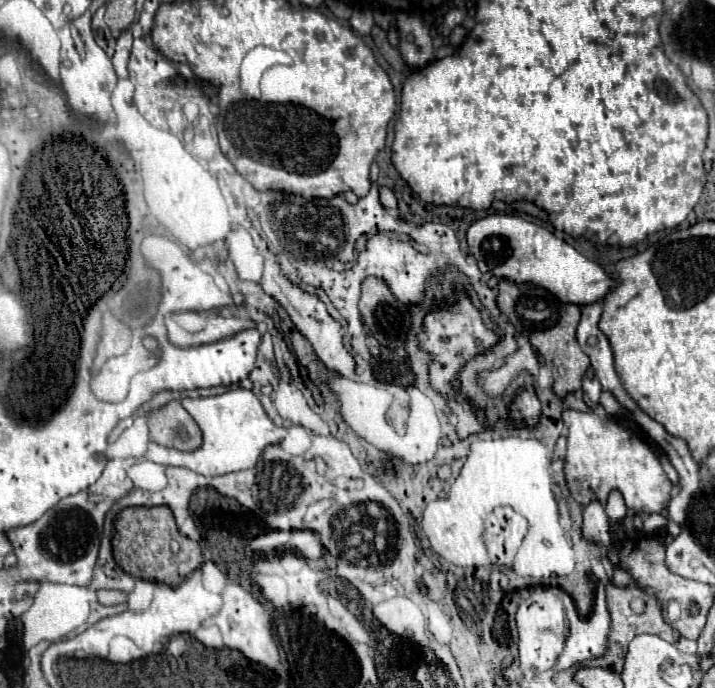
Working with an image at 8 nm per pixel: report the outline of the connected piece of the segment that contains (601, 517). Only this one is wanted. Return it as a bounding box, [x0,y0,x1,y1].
[583,499,611,547]

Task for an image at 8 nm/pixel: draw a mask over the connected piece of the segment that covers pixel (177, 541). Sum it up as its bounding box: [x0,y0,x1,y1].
[113,507,203,587]

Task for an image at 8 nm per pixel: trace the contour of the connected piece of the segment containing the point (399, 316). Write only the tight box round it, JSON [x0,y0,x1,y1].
[359,277,411,349]

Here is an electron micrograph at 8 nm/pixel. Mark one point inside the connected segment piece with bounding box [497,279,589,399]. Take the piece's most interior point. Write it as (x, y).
(549, 325)

